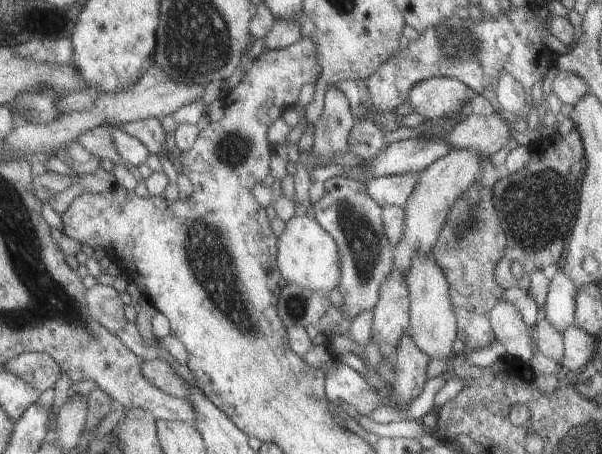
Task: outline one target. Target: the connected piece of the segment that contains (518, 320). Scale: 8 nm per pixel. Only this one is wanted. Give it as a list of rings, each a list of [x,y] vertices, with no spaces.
[[[502,299],[488,312],[487,318],[495,340],[506,347],[507,357],[528,362],[533,355],[534,327],[523,322],[516,304]]]

